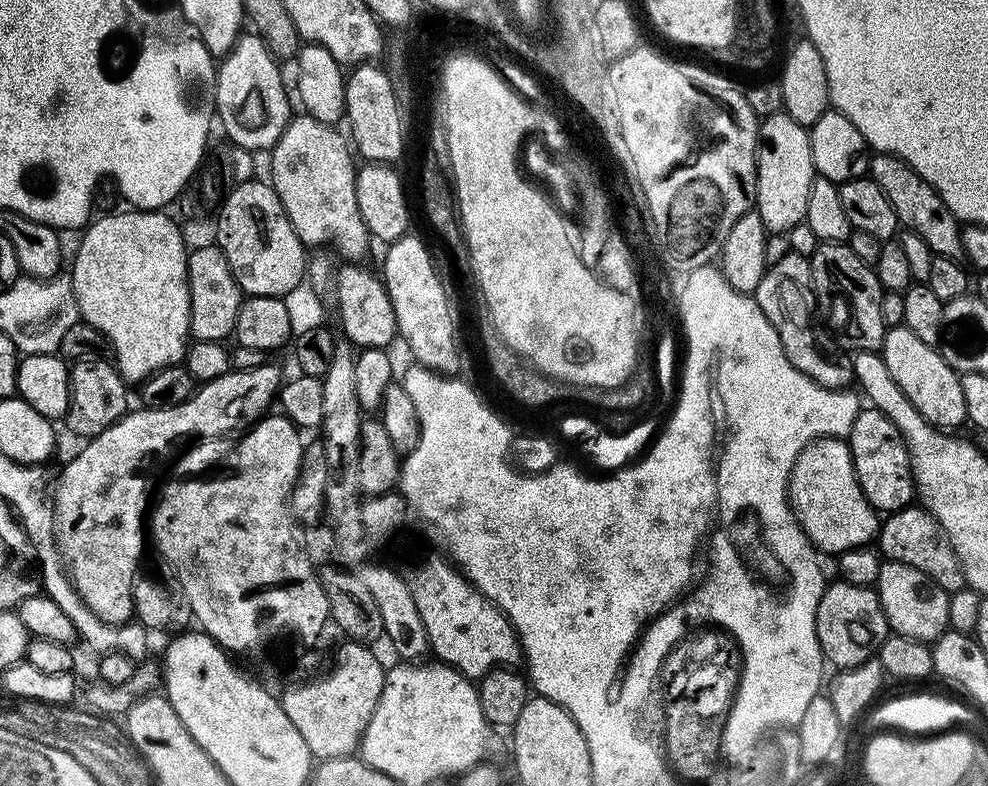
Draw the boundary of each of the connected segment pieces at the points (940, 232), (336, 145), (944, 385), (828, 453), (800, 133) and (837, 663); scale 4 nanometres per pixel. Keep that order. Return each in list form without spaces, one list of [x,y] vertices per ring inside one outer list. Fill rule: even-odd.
[[[885,152],[873,155],[870,160],[870,178],[886,194],[890,206],[894,206],[894,214],[898,218],[900,228],[905,232],[918,234],[926,246],[930,246],[933,256],[945,256],[951,260],[960,260],[964,256],[962,224],[956,215],[942,202],[938,190],[922,178],[902,158],[891,156]]]
[[[293,115],[286,130],[282,130],[282,138],[270,149],[270,183],[290,218],[290,226],[294,226],[294,234],[298,234],[304,245],[327,246],[337,257],[344,256],[340,258],[345,261],[360,262],[368,252],[370,233],[358,210],[358,164],[352,161],[354,152],[349,137],[340,130],[326,122],[318,122],[318,118]]]
[[[907,326],[889,327],[884,334],[884,344],[878,349],[890,370],[890,378],[898,382],[898,390],[930,422],[941,430],[960,430],[968,424],[966,397],[962,394],[961,373],[955,372],[933,345],[922,342]]]
[[[825,438],[804,447],[792,471],[790,499],[804,532],[821,553],[863,548],[880,535],[881,513],[860,485],[852,451],[843,439]]]
[[[784,111],[763,117],[758,124],[756,141],[754,208],[768,227],[769,233],[786,234],[794,226],[804,223],[810,186],[816,177],[816,167],[810,158],[808,129],[794,122],[794,118],[790,118]]]
[[[837,579],[835,583],[829,583],[820,595],[816,637],[825,661],[831,667],[833,664],[833,669],[843,670],[873,659],[879,653],[882,642],[890,635],[890,629],[882,610],[880,593],[875,587],[854,586],[842,579]]]

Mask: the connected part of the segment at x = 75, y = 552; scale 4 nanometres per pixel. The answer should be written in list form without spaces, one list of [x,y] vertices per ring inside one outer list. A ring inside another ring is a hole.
[[[272,362],[257,368],[229,370],[222,378],[201,383],[186,402],[169,408],[137,407],[129,410],[110,430],[91,437],[88,444],[60,472],[60,489],[54,492],[54,530],[62,545],[62,559],[72,587],[87,608],[102,622],[126,624],[133,619],[132,591],[141,575],[144,547],[148,544],[148,527],[160,512],[172,463],[180,456],[184,444],[180,440],[216,440],[228,438],[231,432],[243,433],[273,407],[282,375]]]

